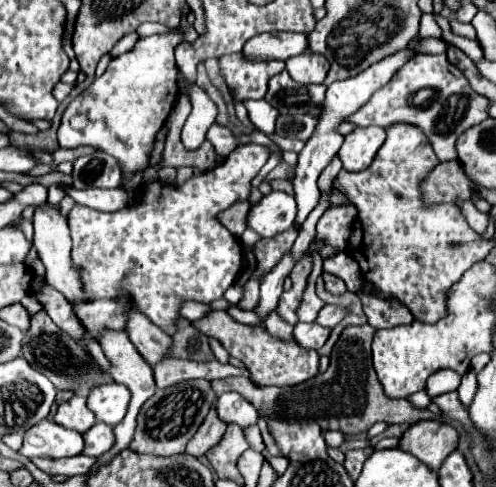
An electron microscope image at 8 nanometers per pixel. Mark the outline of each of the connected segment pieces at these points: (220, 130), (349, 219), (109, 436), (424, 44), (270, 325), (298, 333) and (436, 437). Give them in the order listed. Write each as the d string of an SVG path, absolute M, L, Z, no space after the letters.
M213 123L207 131L207 141L215 147L217 155L221 157L227 157L233 149L239 147L239 141L235 139L235 135L231 133L229 127L223 127L219 123Z
M351 203L329 207L317 223L317 237L329 245L343 245L341 249L345 249L345 241L351 233L355 217L357 209Z
M105 423L93 425L83 437L85 437L85 451L83 451L85 455L101 457L103 453L107 453L115 445L113 427L105 425Z
M423 39L415 45L413 53L445 53L447 51L447 43L443 39Z
M271 311L267 317L265 317L265 327L269 329L269 333L275 333L275 337L281 337L281 339L289 339L291 337L291 325L285 323L277 311Z
M297 323L293 337L305 349L321 349L325 345L325 341L329 339L329 333L331 333L331 329L321 327L317 323Z
M427 419L411 425L401 437L399 447L437 471L445 457L457 449L457 443L459 433L455 427L439 419Z

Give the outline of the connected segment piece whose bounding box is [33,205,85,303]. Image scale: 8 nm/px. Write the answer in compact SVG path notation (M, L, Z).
M39 205L33 213L33 247L37 255L41 257L43 265L47 267L47 283L53 285L57 291L61 291L67 301L85 301L85 293L81 291L81 281L77 279L77 269L73 269L71 261L71 235L65 217L51 205Z

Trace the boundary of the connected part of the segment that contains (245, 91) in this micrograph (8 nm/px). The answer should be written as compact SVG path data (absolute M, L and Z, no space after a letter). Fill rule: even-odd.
M241 53L221 57L221 73L227 83L235 91L233 101L245 99L263 99L269 77L281 73L285 63L281 61L267 61L261 65L249 65L249 61L241 61Z

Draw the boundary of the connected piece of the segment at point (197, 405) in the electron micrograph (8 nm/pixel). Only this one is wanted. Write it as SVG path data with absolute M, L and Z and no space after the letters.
M191 379L167 389L159 389L151 399L143 403L137 415L137 429L133 441L129 443L129 449L139 455L155 457L173 457L185 453L187 441L197 433L215 401L217 393L213 393L211 383L205 379Z

